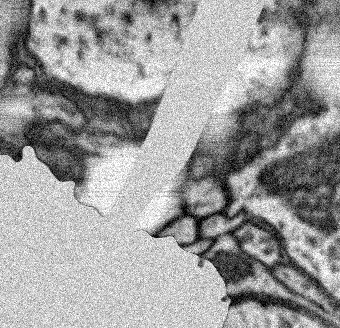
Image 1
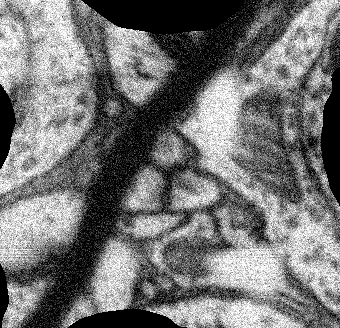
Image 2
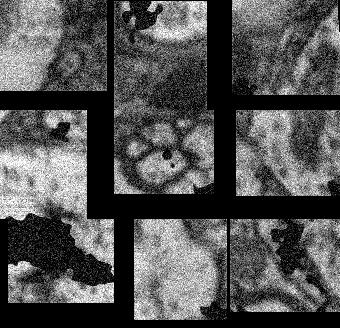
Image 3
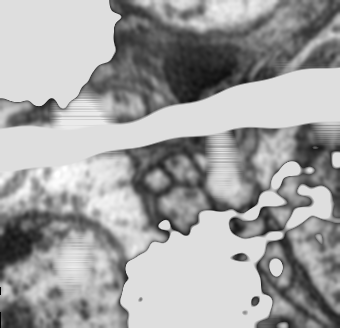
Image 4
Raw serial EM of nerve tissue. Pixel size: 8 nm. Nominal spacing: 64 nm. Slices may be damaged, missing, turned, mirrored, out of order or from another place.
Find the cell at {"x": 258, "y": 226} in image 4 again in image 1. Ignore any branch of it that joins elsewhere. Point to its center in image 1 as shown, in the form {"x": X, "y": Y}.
{"x": 215, "y": 226}

